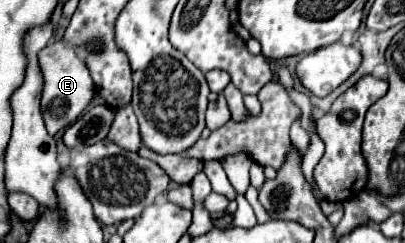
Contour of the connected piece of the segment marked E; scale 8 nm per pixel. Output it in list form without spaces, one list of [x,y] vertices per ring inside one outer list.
[[[51,41],[47,47],[39,51],[37,59],[43,75],[43,89],[41,89],[43,121],[49,135],[57,135],[61,129],[73,125],[77,117],[85,111],[95,93],[95,83],[89,75],[87,65],[77,57],[75,49],[71,45],[65,45],[63,41]]]

